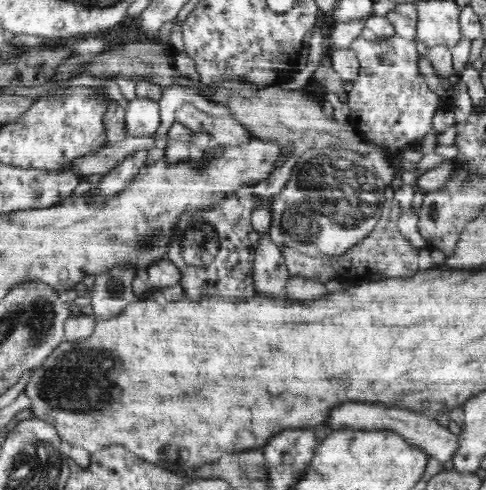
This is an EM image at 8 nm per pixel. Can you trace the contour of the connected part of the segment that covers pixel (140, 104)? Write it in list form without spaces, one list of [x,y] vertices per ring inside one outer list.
[[[139,95],[125,110],[123,130],[128,138],[142,138],[155,134],[160,123],[159,104]]]

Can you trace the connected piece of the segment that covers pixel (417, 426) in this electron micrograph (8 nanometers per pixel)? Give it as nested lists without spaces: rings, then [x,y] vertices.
[[[346,402],[342,406],[336,406],[328,416],[328,428],[394,429],[395,432],[402,433],[408,441],[422,445],[428,457],[434,457],[443,463],[454,456],[459,441],[459,435],[453,434],[448,427],[442,427],[435,420],[420,416],[420,413],[410,412],[408,409],[390,408],[384,404],[368,404],[368,402]]]

